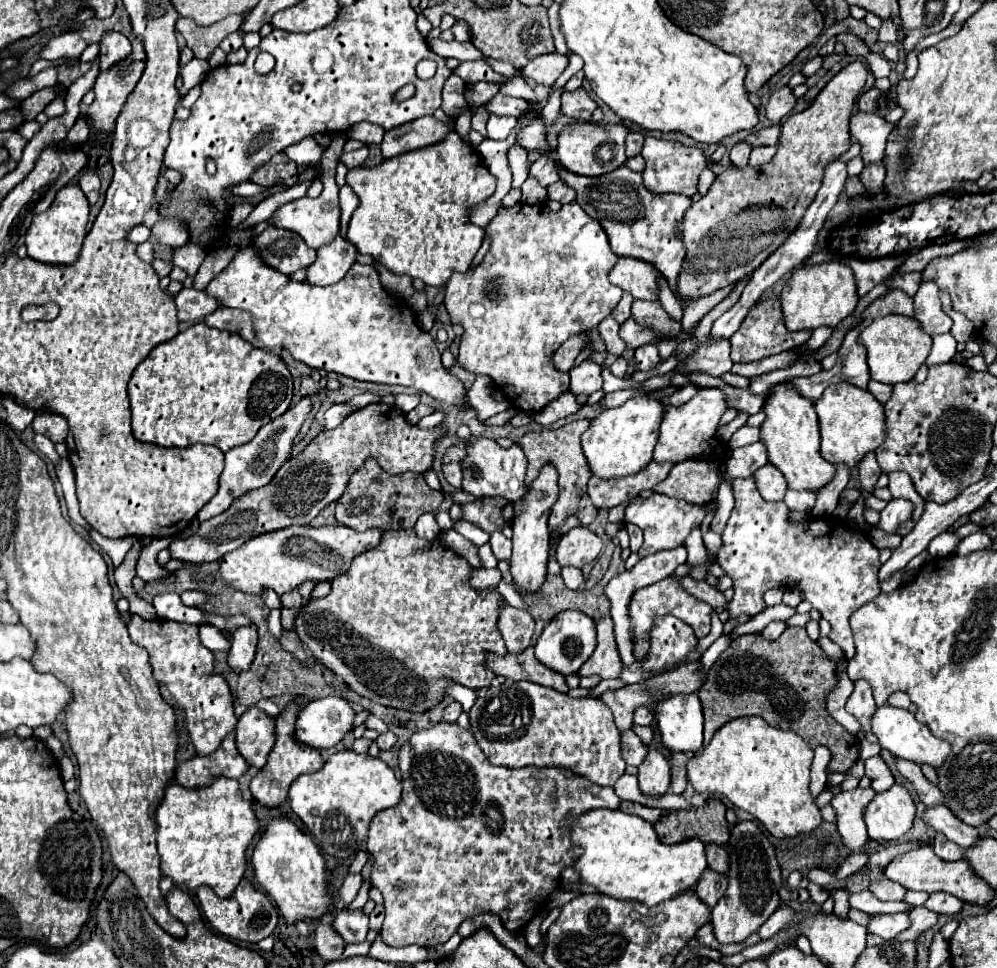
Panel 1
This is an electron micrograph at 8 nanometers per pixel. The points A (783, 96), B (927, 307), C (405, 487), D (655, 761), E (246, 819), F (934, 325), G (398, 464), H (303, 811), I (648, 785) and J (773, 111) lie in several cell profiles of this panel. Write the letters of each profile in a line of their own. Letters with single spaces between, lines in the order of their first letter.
A J
B F
C
D I
E
G
H

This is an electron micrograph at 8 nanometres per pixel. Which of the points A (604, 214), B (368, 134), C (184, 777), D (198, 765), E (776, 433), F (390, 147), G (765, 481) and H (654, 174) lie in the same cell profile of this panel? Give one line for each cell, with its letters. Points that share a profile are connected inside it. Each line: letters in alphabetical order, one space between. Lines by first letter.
A
B
C D
E
F
G
H

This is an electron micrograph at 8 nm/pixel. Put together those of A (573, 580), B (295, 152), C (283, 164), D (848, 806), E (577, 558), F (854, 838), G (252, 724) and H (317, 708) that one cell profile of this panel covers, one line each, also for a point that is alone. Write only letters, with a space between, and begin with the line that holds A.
A
B
C
D F
E
G
H

